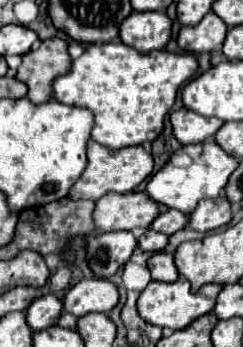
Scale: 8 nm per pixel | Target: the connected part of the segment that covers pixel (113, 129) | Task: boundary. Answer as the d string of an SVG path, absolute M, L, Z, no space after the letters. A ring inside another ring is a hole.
M121 41L95 43L73 61L67 75L57 77L53 93L59 103L85 107L95 115L91 139L109 149L123 149L151 143L165 125L165 115L175 103L179 87L189 81L199 67L193 53L149 51L139 53Z

